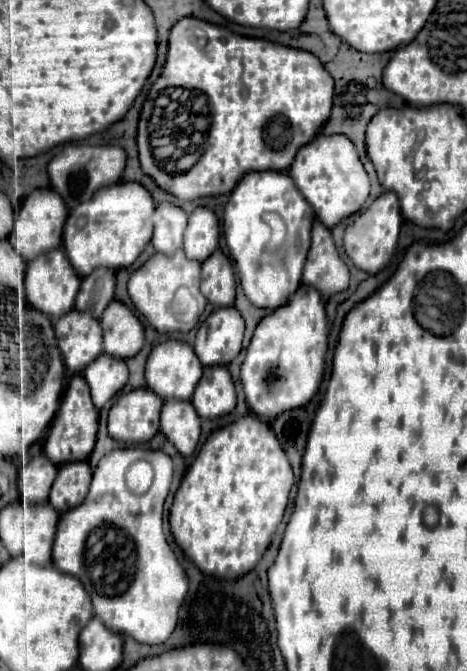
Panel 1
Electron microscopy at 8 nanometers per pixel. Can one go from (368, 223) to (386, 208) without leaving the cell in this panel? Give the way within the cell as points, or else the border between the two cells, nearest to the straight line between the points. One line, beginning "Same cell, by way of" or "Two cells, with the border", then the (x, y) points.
Same cell, by way of (374, 210)

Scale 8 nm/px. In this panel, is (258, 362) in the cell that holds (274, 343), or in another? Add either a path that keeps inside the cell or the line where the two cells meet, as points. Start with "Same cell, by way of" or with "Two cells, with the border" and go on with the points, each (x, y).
Same cell, by way of (271, 354)

